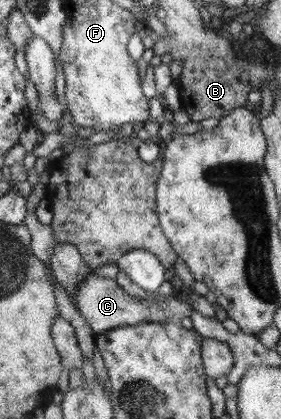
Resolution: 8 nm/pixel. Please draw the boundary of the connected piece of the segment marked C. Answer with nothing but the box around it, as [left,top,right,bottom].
[75,273,194,335]

